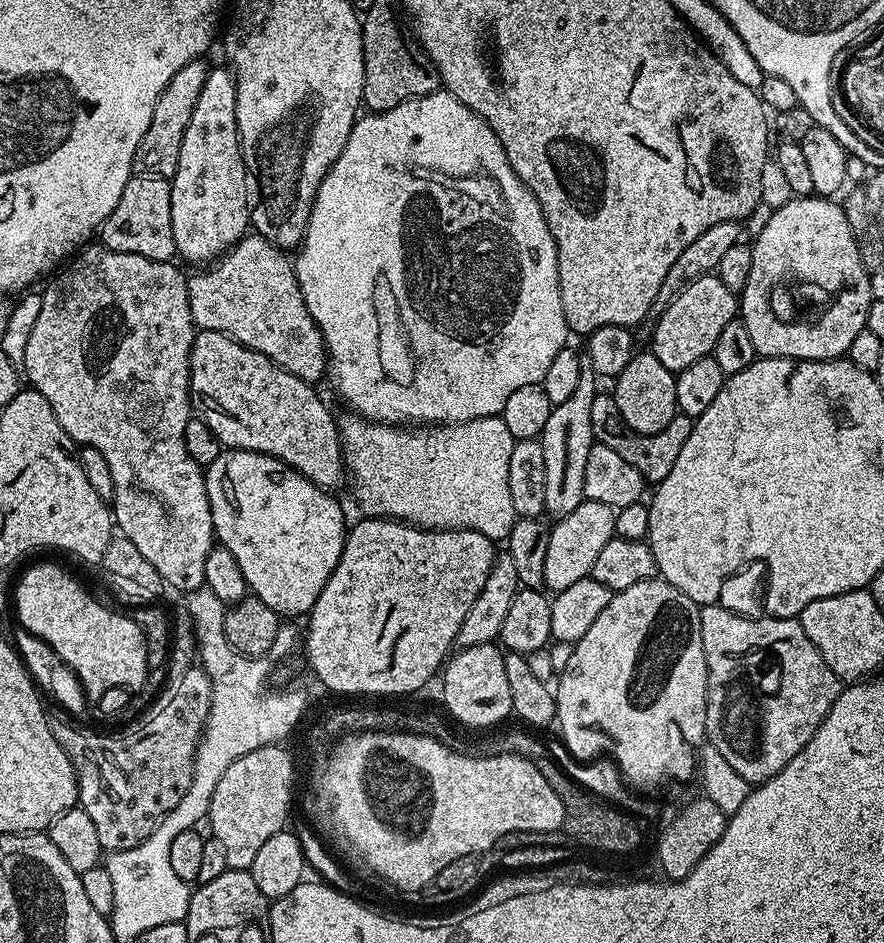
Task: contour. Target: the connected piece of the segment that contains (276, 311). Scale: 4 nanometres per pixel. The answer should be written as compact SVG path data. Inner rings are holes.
M246 234L207 270L193 271L196 273L188 276L192 323L197 329L226 334L234 338L234 342L258 354L266 354L266 358L298 378L309 382L323 381L326 376L326 349L320 339L320 329L310 318L310 310L306 310L304 305L293 261L284 256L287 256L285 249L276 247L266 237Z

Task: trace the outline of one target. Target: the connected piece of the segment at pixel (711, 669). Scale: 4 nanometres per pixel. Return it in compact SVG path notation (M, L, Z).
M718 602L705 604L700 609L702 622L702 650L708 667L708 701L704 731L707 743L717 748L718 754L730 762L751 786L766 782L778 774L796 754L814 738L818 726L830 714L830 706L838 698L842 681L826 666L822 654L806 638L799 619L751 620L726 610Z

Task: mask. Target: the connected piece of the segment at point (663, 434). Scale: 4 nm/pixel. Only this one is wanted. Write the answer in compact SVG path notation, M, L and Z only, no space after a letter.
M597 394L590 406L593 441L602 446L610 446L610 450L622 454L622 458L626 458L626 462L630 462L630 466L634 466L634 470L638 470L638 474L642 474L645 481L652 486L660 484L662 478L670 474L674 461L678 459L678 453L682 451L682 446L686 446L686 438L690 438L693 423L693 417L677 414L670 422L670 426L666 426L658 434L643 436L625 425L615 395Z

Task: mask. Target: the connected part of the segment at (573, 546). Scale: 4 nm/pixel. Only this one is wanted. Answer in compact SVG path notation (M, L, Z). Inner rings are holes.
M584 499L571 514L559 517L551 525L544 575L544 588L549 593L555 594L566 590L574 582L592 575L598 553L606 547L606 542L610 542L613 536L617 535L617 513L617 509L606 506L606 502Z

